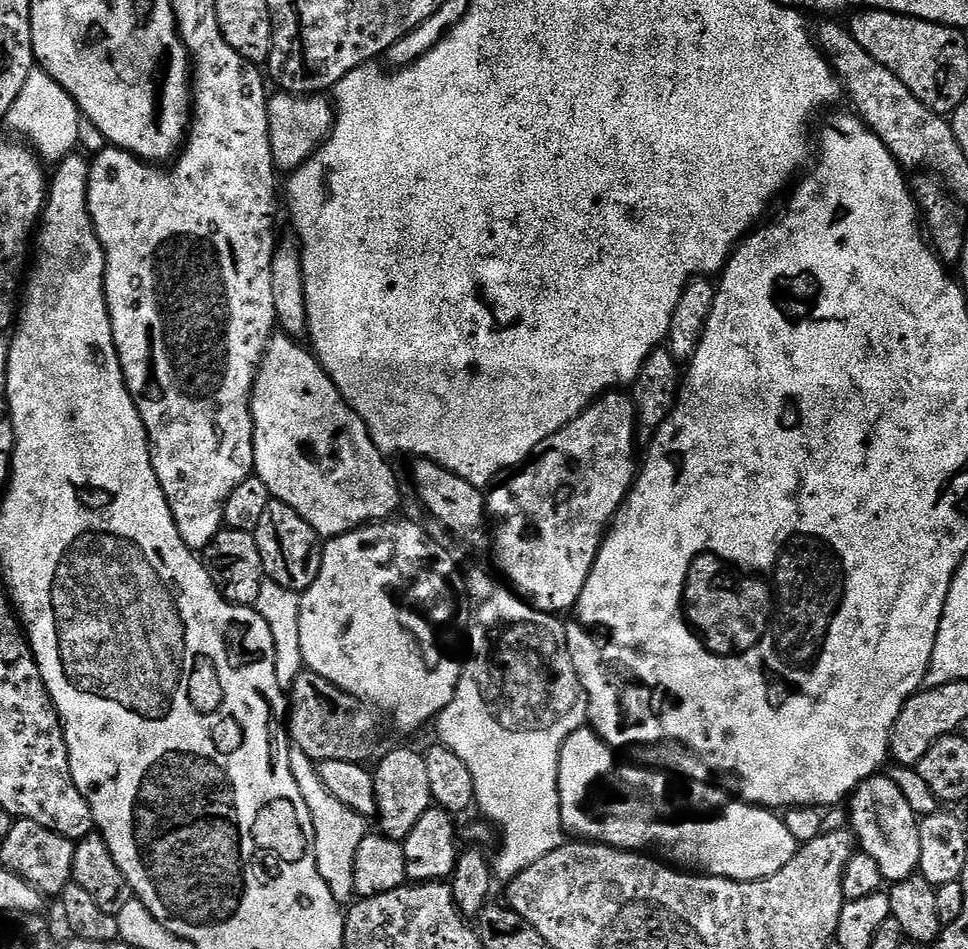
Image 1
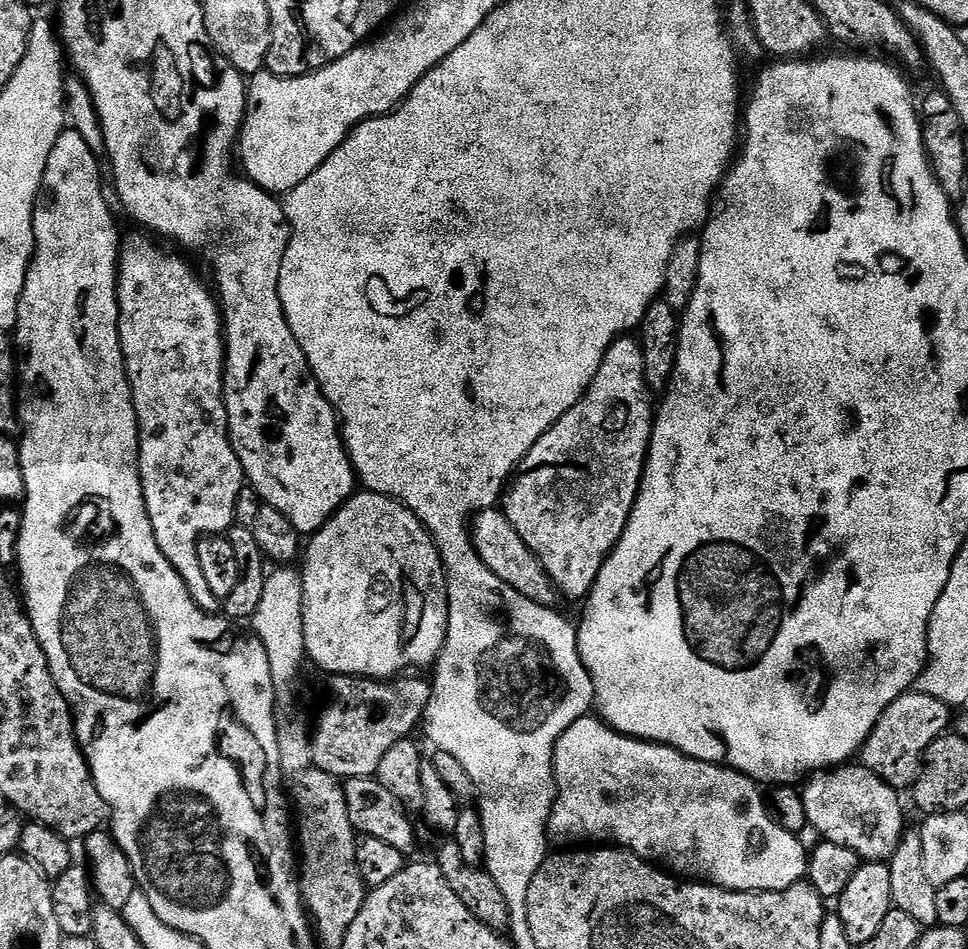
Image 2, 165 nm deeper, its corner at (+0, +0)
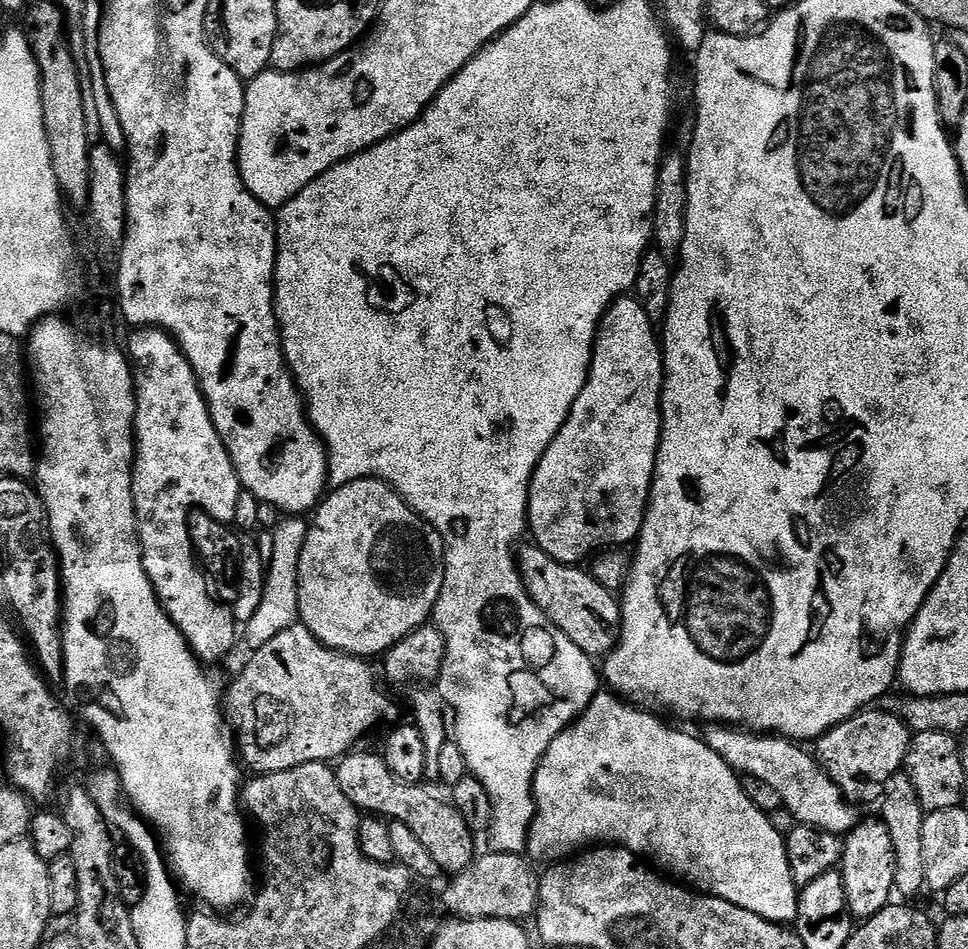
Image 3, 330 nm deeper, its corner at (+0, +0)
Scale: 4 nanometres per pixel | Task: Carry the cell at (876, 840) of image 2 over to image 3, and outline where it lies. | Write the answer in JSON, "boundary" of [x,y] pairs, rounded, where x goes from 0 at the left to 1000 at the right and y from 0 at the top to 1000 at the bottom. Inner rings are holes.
{"boundary":[[[735,764],[727,772],[727,781],[743,798],[755,807],[761,817],[779,817],[783,822],[794,826],[802,832],[808,843],[809,852],[814,854],[820,862],[821,867],[837,869],[839,872],[848,874],[851,877],[862,878],[867,881],[875,880],[887,868],[888,858],[885,858],[883,848],[871,841],[871,835],[847,808],[843,799],[835,791],[827,788],[821,781],[813,777],[806,777],[801,773],[779,772],[772,768],[761,768],[753,764]]]}

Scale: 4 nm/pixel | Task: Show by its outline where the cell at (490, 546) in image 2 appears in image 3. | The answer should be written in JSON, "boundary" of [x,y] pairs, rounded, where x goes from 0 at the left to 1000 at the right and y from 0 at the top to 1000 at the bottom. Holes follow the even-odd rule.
{"boundary":[[[552,571],[544,572],[536,574],[532,588],[545,629],[558,640],[560,647],[564,647],[564,651],[568,651],[568,655],[572,655],[572,660],[576,660],[576,664],[581,664],[581,668],[585,668],[585,672],[589,672],[589,677],[593,677],[593,681],[600,683],[610,692],[627,692],[634,679],[634,667],[640,661],[640,632],[633,624],[626,622],[626,617],[618,617],[611,602],[603,600],[602,603],[602,597],[576,592],[568,588],[568,584],[564,584],[564,580],[560,580]]]}

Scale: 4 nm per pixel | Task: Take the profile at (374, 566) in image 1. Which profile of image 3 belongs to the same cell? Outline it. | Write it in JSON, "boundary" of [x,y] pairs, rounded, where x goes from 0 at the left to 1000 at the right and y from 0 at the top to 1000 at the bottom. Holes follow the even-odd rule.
{"boundary":[[[381,504],[344,513],[322,546],[308,596],[309,652],[337,682],[373,693],[392,692],[447,652],[459,616],[459,568],[404,510]]]}

